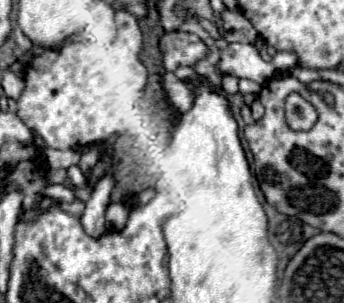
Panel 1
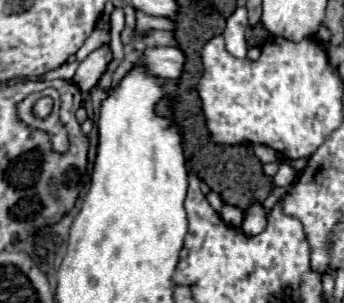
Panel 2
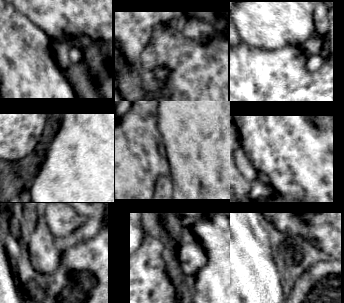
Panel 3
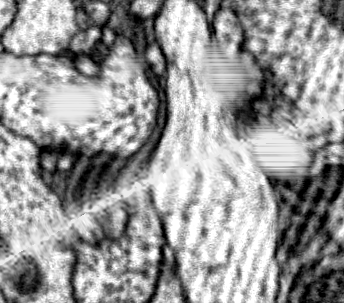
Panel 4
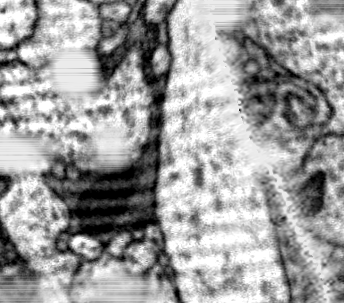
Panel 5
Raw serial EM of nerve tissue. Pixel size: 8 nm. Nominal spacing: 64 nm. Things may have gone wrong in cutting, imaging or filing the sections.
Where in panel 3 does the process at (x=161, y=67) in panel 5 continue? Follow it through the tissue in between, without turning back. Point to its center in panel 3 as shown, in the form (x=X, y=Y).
(x=192, y=257)

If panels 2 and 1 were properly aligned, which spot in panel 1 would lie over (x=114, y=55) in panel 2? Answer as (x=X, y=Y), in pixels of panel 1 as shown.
(x=223, y=48)

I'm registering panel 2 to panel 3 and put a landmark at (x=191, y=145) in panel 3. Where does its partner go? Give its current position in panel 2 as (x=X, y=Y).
(x=154, y=248)

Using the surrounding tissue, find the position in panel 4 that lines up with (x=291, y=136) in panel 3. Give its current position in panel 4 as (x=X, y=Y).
(x=309, y=30)

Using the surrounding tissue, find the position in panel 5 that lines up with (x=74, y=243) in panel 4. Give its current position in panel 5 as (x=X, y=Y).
(x=72, y=253)

